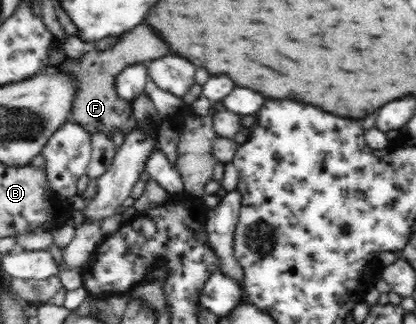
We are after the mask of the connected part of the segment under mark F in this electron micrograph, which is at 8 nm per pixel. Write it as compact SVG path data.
M136 26L132 30L120 36L118 42L108 50L87 51L86 56L80 62L70 62L68 72L73 80L78 80L78 96L73 98L72 120L78 122L90 134L104 132L110 134L114 128L122 130L124 134L130 133L137 121L132 113L131 103L127 99L120 98L115 89L117 76L120 71L133 64L147 64L153 59L162 58L168 54L168 46L160 42L158 34L152 34L150 26Z

